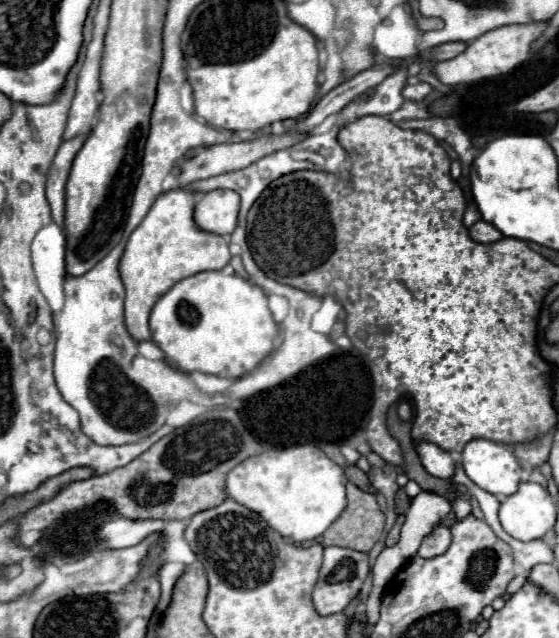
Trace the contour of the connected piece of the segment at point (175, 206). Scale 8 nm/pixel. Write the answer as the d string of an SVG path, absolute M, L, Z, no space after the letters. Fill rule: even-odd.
M181 188L163 192L125 244L119 262L119 274L125 286L125 326L137 342L151 338L149 314L157 298L183 278L205 270L221 270L231 258L227 238L197 230L193 222L193 206L193 192Z

